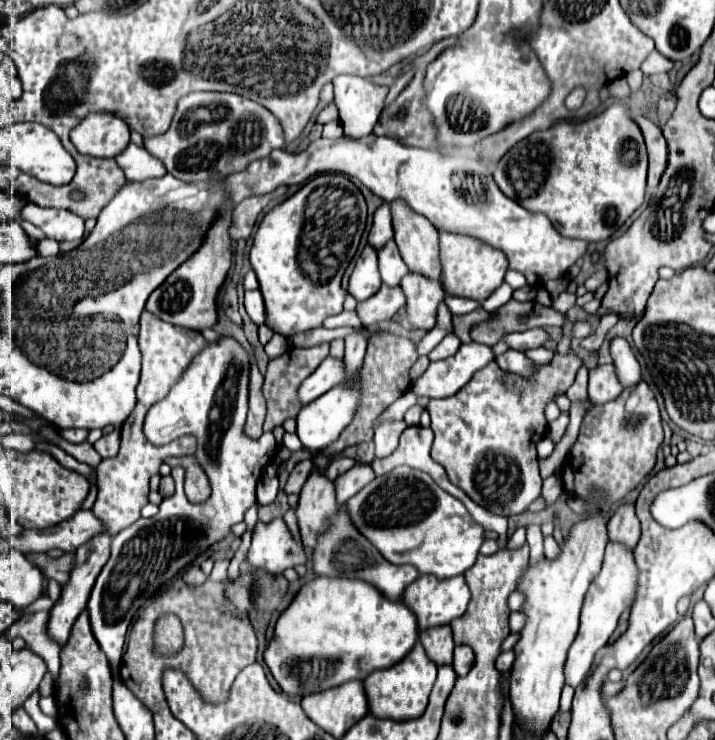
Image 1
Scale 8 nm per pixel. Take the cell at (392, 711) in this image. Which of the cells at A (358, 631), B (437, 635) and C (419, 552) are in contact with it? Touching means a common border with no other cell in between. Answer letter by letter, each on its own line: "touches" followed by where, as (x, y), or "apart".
A: touches (390, 666)
B: touches (427, 655)
C: apart

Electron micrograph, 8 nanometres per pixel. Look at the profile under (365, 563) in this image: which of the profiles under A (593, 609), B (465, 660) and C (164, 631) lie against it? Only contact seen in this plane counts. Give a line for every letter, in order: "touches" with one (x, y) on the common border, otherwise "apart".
A: apart
B: apart
C: apart

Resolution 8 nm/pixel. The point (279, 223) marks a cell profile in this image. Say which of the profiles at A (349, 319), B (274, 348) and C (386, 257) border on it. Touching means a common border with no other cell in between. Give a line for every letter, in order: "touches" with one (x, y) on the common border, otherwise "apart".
A: touches (331, 316)
B: touches (281, 334)
C: apart

